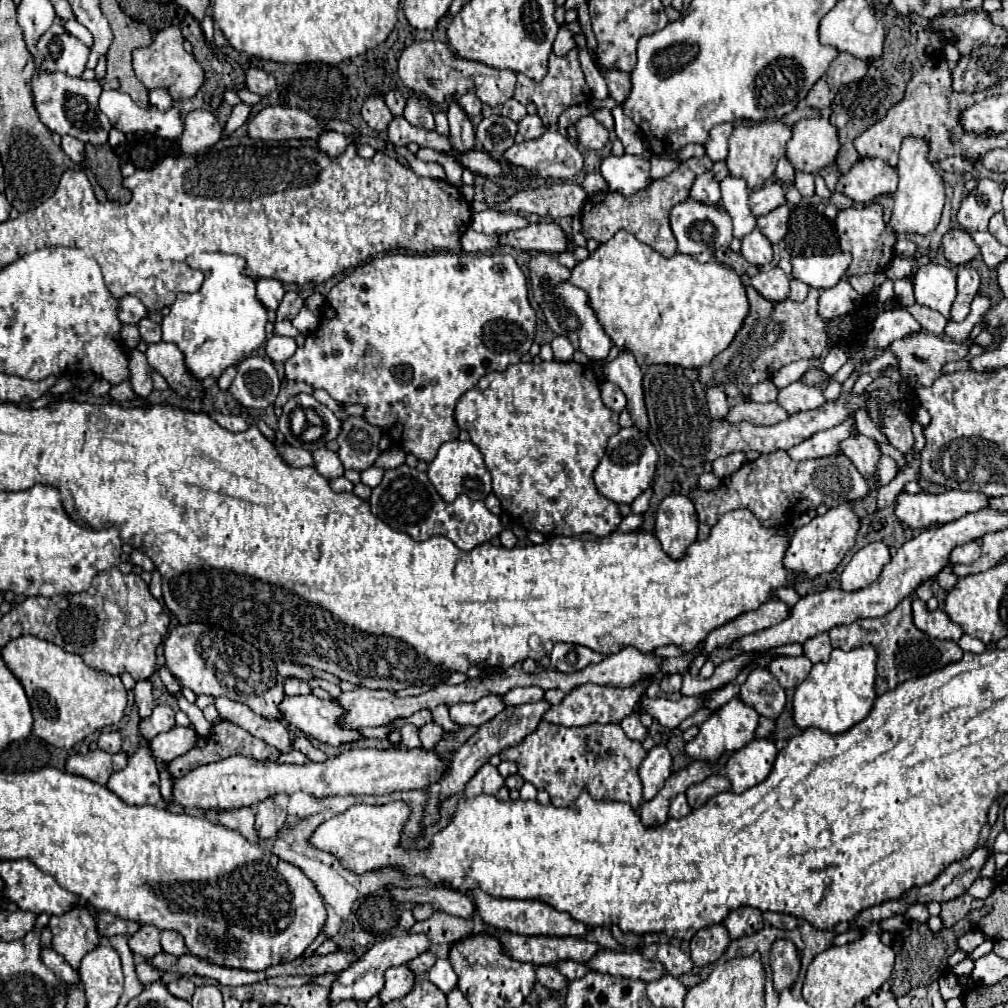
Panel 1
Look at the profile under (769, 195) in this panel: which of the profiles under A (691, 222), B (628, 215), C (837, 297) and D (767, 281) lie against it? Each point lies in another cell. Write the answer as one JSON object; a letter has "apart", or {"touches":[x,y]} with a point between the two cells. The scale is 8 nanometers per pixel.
{"A":"apart","B":"apart","C":"apart","D":"apart"}

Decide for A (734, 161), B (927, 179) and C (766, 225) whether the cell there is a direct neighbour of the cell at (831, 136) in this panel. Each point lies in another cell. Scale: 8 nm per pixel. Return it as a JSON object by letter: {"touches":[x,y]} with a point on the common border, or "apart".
{"A":{"touches":[787,142]},"B":"apart","C":"apart"}

